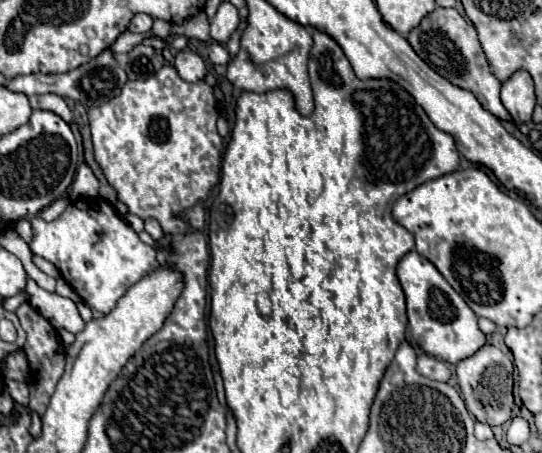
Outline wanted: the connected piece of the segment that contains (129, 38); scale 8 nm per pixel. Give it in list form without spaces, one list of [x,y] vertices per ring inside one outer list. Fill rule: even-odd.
[[[124,31],[114,43],[112,43],[112,51],[114,51],[114,55],[126,55],[126,53],[130,53],[140,41],[144,41],[144,39],[148,39],[148,37],[156,37],[152,31],[148,31],[148,33],[132,33],[132,31]]]

